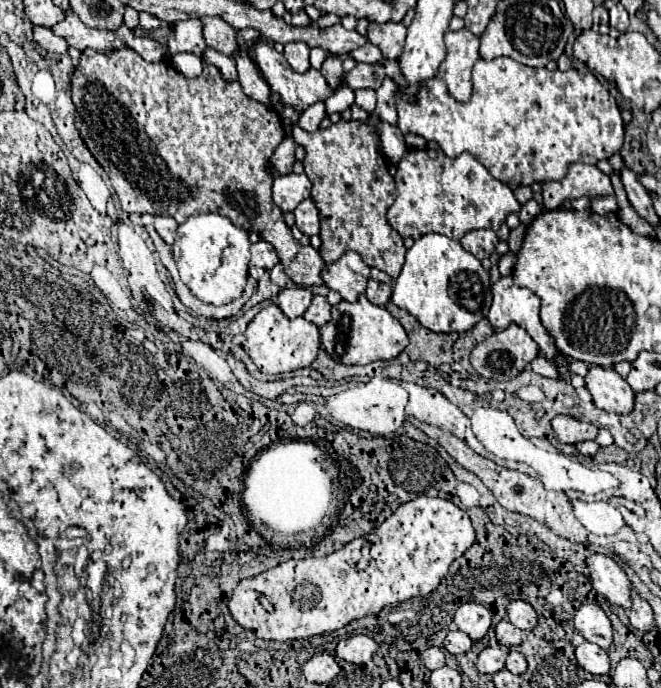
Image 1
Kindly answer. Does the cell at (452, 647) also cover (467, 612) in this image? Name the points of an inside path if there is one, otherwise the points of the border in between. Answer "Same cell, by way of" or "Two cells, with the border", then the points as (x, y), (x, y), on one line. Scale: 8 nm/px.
Two cells, with the border (455, 627), (460, 629), (460, 631), (464, 631), (464, 633), (467, 633), (470, 636), (470, 639), (472, 639), (472, 641), (475, 644)

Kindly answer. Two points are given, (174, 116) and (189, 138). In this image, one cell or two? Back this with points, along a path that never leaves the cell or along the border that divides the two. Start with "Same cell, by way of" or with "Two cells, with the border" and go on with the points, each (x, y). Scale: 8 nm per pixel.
Same cell, by way of (189, 124)

